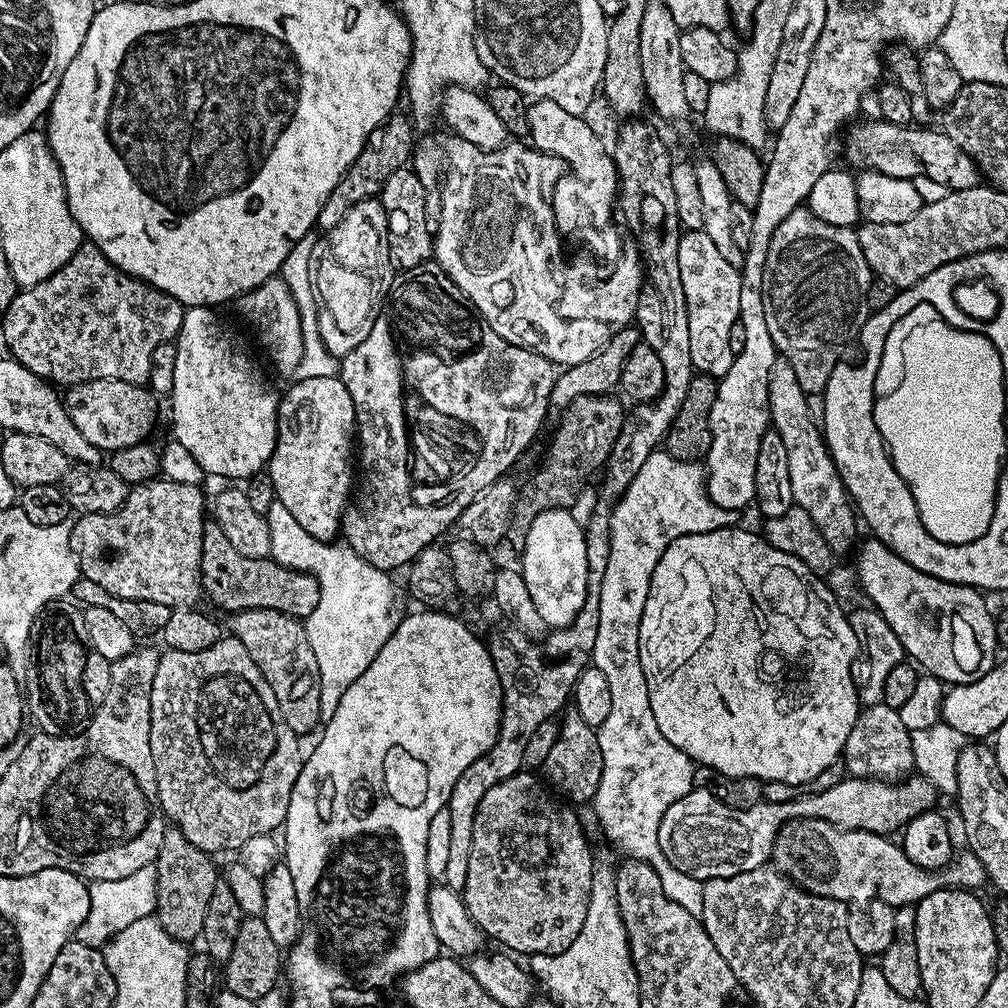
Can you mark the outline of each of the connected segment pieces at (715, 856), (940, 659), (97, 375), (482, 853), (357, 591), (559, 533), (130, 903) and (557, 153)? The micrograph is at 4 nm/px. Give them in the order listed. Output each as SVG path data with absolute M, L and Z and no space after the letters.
M919 774L899 782L845 778L821 792L808 790L785 804L761 802L750 806L750 810L734 810L718 802L714 794L693 787L665 810L658 842L663 859L695 880L730 878L746 870L765 867L781 826L790 820L821 820L839 828L896 834L918 814L935 809L936 798L935 786Z
M868 538L868 541L866 541L864 545L862 544L863 543L859 545L859 548L861 547L860 553L858 553L859 548L855 553L855 556L857 555L856 576L860 579L860 584L864 587L865 594L868 595L867 603L880 613L880 617L883 618L884 621L890 626L890 630L894 630L894 634L898 638L898 642L902 642L905 653L907 653L909 657L913 656L911 659L915 661L915 663L919 665L925 673L936 676L937 679L943 681L943 683L948 686L953 684L969 684L978 678L982 678L982 674L986 674L989 670L991 670L991 668L993 668L993 666L995 666L995 664L998 663L998 655L996 656L998 645L996 642L996 621L994 619L994 612L993 609L988 609L987 602L980 597L983 595L981 595L977 589L967 588L965 584L955 584L954 582L946 582L945 580L934 578L930 574L907 564L901 556L894 554L891 550L889 550L889 548L886 547L885 544L875 538Z
M84 242L54 274L13 295L10 306L2 314L4 344L11 359L53 385L71 386L87 380L121 380L144 386L148 384L150 358L154 350L158 350L162 343L175 341L185 311L185 305L179 304L173 296L115 268L95 244Z
M528 770L515 772L510 778L498 782L498 786L490 786L490 790L486 790L486 798L482 798L482 802L478 802L478 814L474 814L474 843L470 845L470 870L466 870L466 882L462 889L466 910L485 937L489 941L497 940L498 943L505 944L505 946L500 946L507 949L509 953L525 952L525 957L528 958L538 954L557 956L559 952L566 950L566 946L570 946L570 942L574 942L574 938L578 938L578 930L582 930L582 922L586 922L586 910L590 906L590 890L594 871L592 848L588 845L587 838L584 837L584 828L580 825L579 818L571 812L572 808L563 799L555 800L551 796L553 793L539 780L540 785L532 776L535 775Z
M279 502L270 506L267 518L272 543L271 559L277 560L283 568L309 572L320 583L318 606L314 606L303 626L318 662L322 702L320 718L327 722L334 710L338 710L342 694L346 694L352 683L366 674L366 666L374 662L382 646L386 646L386 638L394 634L404 619L404 600L389 573L370 566L370 562L343 543L319 540L306 534L306 530L294 522L294 514L286 512Z
M569 509L546 510L538 514L538 518L534 518L534 526L530 526L530 534L526 534L526 546L522 549L522 556L526 590L530 590L530 598L534 601L538 614L542 614L542 622L552 630L569 628L574 618L578 618L588 593L584 525L574 522Z
M156 865L142 866L127 878L113 880L93 880L88 884L90 894L90 914L75 930L74 938L91 948L103 949L108 941L113 940L126 926L142 918L152 916L156 910Z
M540 99L528 107L528 136L533 147L556 157L561 163L566 162L583 202L591 202L596 213L606 214L612 212L617 203L618 172L609 147L586 121L584 116L569 114L550 99Z

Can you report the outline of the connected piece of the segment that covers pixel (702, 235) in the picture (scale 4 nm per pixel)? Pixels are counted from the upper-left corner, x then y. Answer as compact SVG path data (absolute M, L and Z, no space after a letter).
M703 229L685 231L679 240L679 262L682 290L686 290L686 306L690 318L690 358L693 369L705 376L724 376L730 370L734 353L730 350L730 326L740 318L740 274L737 267L726 262L710 236Z

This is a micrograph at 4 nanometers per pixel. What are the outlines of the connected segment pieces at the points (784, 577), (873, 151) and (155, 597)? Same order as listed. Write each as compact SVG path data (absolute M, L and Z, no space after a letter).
M729 526L727 528L719 528L713 532L690 534L689 536L678 538L674 542L670 542L670 546L666 546L662 558L658 558L658 566L654 566L654 574L650 578L650 590L646 598L646 606L642 610L642 622L640 623L640 633L638 634L642 674L646 678L646 690L650 694L650 710L654 714L654 722L658 722L658 730L662 730L662 738L666 738L666 742L678 746L678 750L686 753L697 765L713 768L722 774L730 774L731 776L752 776L755 780L761 782L781 780L787 784L808 786L811 785L814 778L818 778L818 774L822 774L822 770L826 770L831 764L835 764L841 759L844 747L846 746L846 738L850 738L850 730L854 730L854 722L860 717L862 705L856 693L854 678L852 677L852 659L856 657L858 638L848 621L848 612L845 609L840 609L840 604L836 601L835 594L824 585L827 583L821 577L815 576L809 568L802 566L802 562L798 562L798 558L794 558L790 554L770 546L763 535L756 533L755 536L754 533L747 532L746 529L740 527Z
M879 118L855 124L847 129L848 137L844 140L844 156L853 164L853 169L881 172L890 178L913 182L920 176L934 178L934 182L942 182L954 192L970 190L981 183L982 175L975 162L942 130L931 132L933 129L928 126L891 124L888 120Z
M157 478L147 480L141 484L131 485L126 502L118 506L118 510L113 512L85 512L77 515L71 521L72 533L70 534L70 550L76 556L76 564L80 568L80 576L90 582L98 582L102 590L106 590L111 596L117 596L119 600L149 600L164 604L167 608L173 609L181 606L192 606L197 603L196 599L201 599L202 585L200 582L200 559L202 558L202 534L204 533L204 522L206 513L204 513L204 496L200 493L202 490L200 484L187 484L186 482L174 482Z

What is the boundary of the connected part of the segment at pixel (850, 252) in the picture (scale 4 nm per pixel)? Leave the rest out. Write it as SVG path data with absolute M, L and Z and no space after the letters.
M801 206L774 230L764 271L766 326L770 326L777 353L794 370L804 392L823 393L830 374L841 363L840 351L867 324L868 288L873 277L852 228L830 226Z

